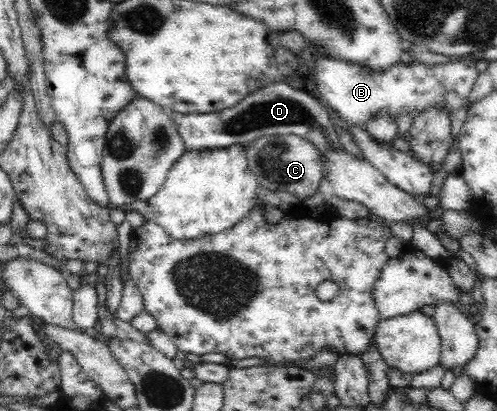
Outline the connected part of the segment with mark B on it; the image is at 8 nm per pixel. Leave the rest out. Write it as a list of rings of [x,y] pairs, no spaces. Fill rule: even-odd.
[[[324,58],[315,66],[315,80],[320,100],[355,127],[365,127],[367,121],[381,115],[397,121],[401,113],[408,113],[415,119],[433,107],[442,107],[451,119],[455,111],[471,104],[471,91],[480,74],[476,63],[470,59],[451,59],[447,63],[425,65],[404,58],[387,69],[373,70],[351,61]]]

